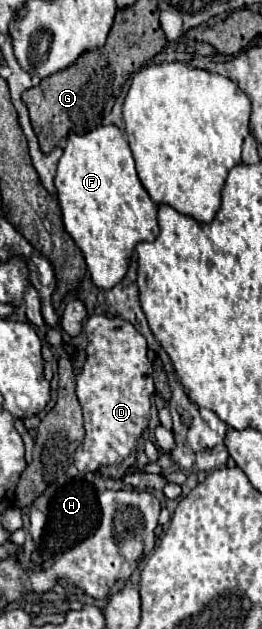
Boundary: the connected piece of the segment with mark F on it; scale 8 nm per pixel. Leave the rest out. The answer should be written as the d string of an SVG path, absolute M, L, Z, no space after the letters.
M99 126L85 136L69 134L67 146L63 150L63 156L57 166L57 176L55 176L55 186L59 194L59 206L63 210L63 224L75 244L81 248L87 270L91 274L91 282L101 288L109 290L117 286L127 270L129 262L133 256L133 250L139 242L151 242L159 234L159 224L157 224L157 206L149 198L147 190L137 178L135 172L135 162L133 154L129 150L129 144L123 136L123 132L117 126Z

